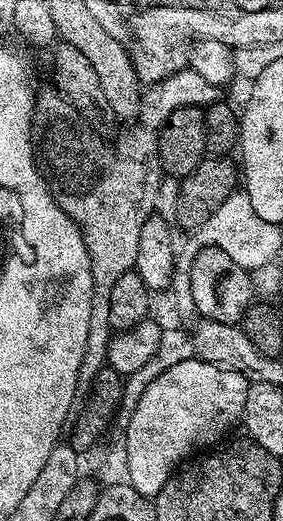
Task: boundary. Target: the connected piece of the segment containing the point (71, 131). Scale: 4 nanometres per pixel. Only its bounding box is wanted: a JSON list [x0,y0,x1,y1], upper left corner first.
[32,70,221,377]

